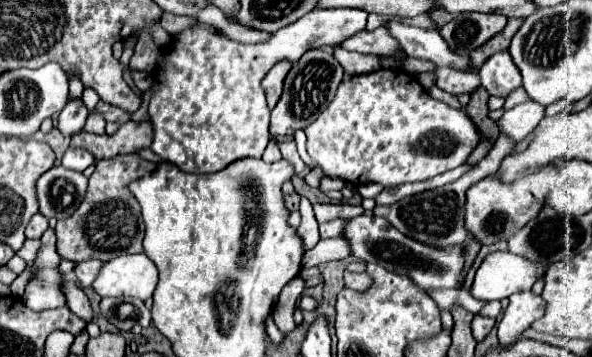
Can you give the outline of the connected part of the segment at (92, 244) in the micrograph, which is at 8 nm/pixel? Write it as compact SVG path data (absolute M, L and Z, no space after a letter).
M121 154L117 158L111 158L111 160L101 160L95 164L95 172L91 174L89 178L89 190L83 198L83 202L79 204L79 208L63 218L63 220L57 220L57 252L61 258L65 260L73 260L73 262L83 262L83 260L91 260L91 258L97 258L97 260L113 260L117 256L123 256L123 254L137 254L137 252L143 252L143 220L141 220L141 214L139 214L139 204L137 200L129 194L129 190L125 190L125 186L139 178L141 174L153 170L153 162L147 162L143 158L139 158L137 154Z

